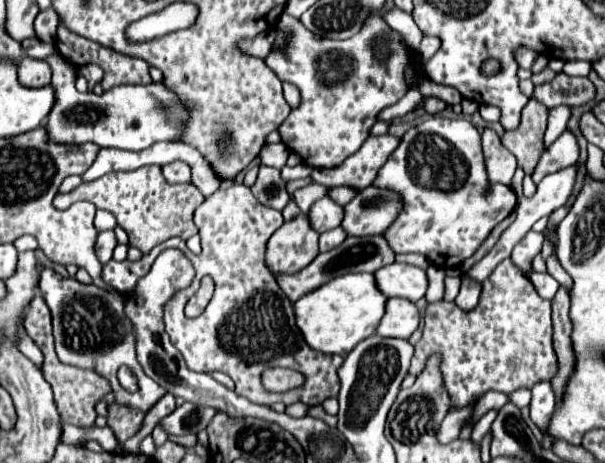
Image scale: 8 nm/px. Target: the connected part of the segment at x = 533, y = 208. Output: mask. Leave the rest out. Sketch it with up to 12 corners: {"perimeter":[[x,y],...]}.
{"perimeter":[[576,166],[558,170],[520,198],[516,220],[464,276],[482,284],[536,220],[572,196]]}

